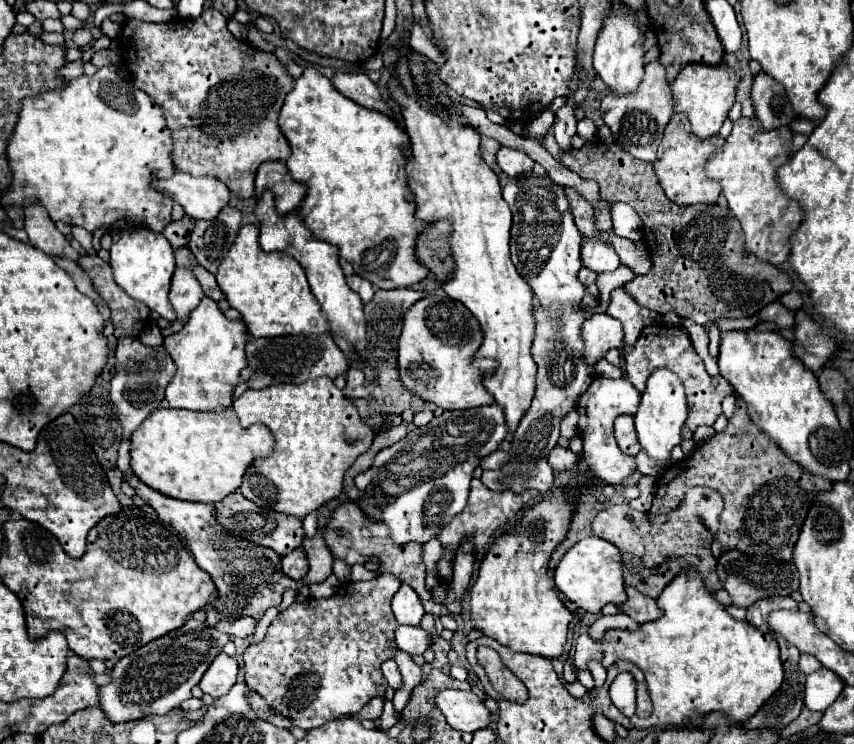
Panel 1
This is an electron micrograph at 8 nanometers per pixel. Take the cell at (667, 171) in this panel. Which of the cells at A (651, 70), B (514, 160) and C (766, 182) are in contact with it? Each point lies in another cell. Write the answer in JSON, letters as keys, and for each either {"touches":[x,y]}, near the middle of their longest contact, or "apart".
{"A":{"touches":[661,138]},"B":"apart","C":{"touches":[705,166]}}

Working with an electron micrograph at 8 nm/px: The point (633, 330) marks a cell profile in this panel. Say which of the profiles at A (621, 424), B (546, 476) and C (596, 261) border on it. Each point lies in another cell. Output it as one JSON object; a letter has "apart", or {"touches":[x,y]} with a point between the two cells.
{"A":"apart","B":{"touches":[609,296]},"C":"apart"}

